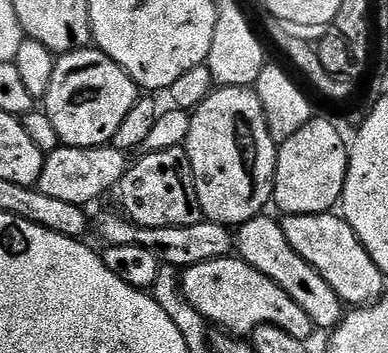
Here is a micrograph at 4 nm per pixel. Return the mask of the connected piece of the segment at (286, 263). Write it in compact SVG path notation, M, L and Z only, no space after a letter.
M265 213L256 215L255 218L248 219L246 223L236 228L236 254L247 265L259 269L259 273L271 277L271 281L275 281L275 285L279 285L279 289L283 289L283 293L287 293L287 297L291 297L291 301L297 302L303 313L311 317L313 326L318 332L332 332L333 328L339 326L345 318L346 304L342 303L339 293L335 293L335 289L331 289L331 285L323 281L317 270L307 261L303 261L303 257L299 257L295 249L291 249L291 241L283 237L280 222L276 218L268 219L267 216Z

